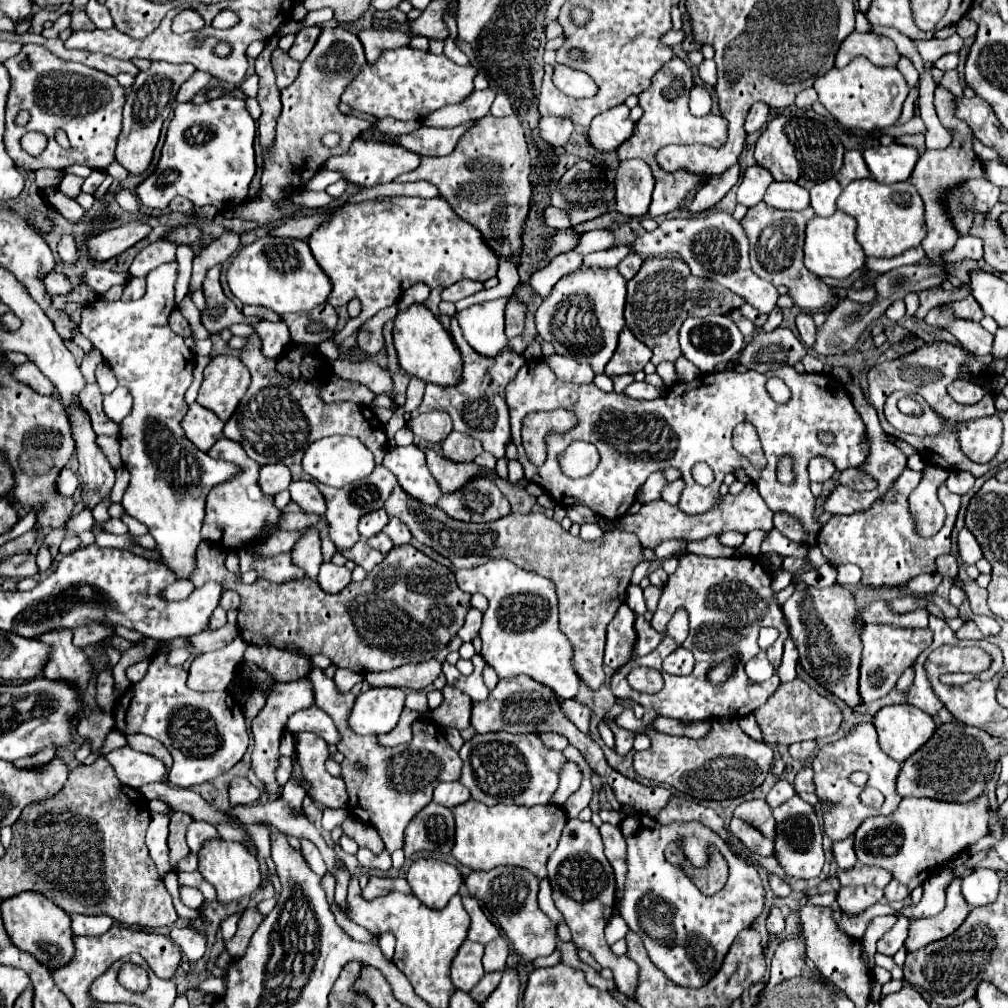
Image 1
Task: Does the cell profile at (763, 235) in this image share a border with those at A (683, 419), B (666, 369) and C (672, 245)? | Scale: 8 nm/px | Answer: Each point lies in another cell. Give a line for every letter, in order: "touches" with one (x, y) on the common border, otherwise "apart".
A: apart
B: apart
C: touches (749, 259)

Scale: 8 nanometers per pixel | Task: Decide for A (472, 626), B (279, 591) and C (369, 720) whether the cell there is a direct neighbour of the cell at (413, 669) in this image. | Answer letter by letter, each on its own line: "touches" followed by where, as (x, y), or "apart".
A: apart
B: touches (401, 666)
C: touches (391, 686)

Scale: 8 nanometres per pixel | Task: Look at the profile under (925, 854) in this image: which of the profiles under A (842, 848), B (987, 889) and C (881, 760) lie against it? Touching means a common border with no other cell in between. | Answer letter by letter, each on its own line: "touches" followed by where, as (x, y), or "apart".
A: touches (854, 850)
B: apart
C: touches (875, 815)

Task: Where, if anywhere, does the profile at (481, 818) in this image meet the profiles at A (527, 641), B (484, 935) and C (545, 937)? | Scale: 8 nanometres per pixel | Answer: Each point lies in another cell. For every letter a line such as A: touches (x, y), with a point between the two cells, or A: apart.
A: apart
B: apart
C: touches (507, 865)

